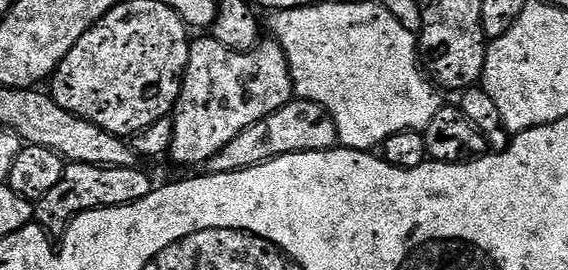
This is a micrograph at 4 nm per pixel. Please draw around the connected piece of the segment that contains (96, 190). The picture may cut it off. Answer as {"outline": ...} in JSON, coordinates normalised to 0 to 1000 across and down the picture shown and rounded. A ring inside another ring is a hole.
{"outline":[[[143,600],[114,611],[109,667],[102,667],[102,681],[95,681],[95,696],[88,696],[88,711],[81,711],[81,726],[74,726],[62,752],[62,833],[74,841],[88,874],[111,874],[120,856],[120,833],[151,785],[195,763],[227,763],[264,726],[271,678],[266,652],[246,626],[239,615],[201,622]]]}

